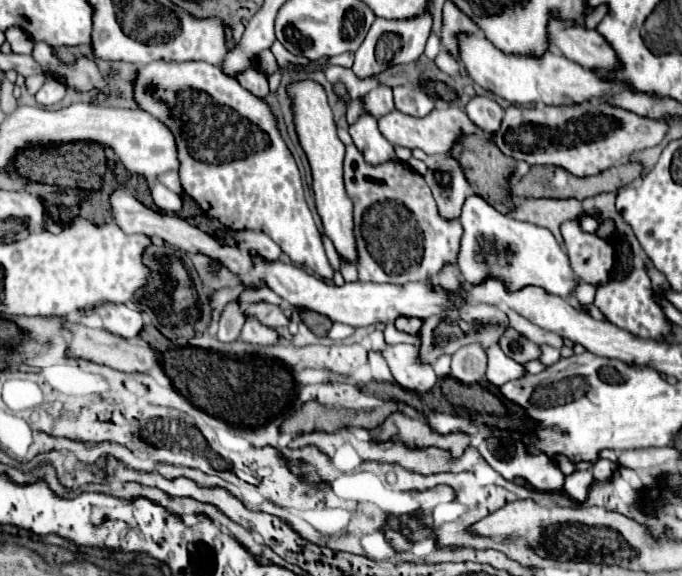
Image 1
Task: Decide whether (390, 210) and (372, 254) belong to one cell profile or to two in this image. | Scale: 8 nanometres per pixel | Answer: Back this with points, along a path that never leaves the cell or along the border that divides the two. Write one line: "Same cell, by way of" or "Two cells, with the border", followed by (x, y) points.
Same cell, by way of (381, 233)

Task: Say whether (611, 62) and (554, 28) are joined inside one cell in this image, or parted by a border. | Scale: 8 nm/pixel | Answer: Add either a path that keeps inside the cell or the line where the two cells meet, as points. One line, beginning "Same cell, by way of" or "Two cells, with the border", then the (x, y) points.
Same cell, by way of (581, 42)

